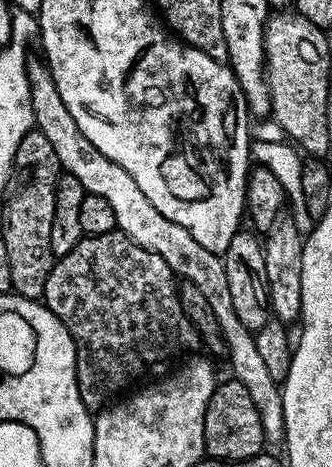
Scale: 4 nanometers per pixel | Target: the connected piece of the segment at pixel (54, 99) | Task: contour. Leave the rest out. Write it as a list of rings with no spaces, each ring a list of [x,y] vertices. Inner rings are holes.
[[[29,60],[26,67],[35,126],[51,142],[63,170],[76,177],[84,185],[88,195],[107,199],[108,205],[112,205],[112,213],[116,213],[118,230],[123,235],[136,241],[136,245],[164,257],[164,261],[168,261],[168,265],[174,270],[175,276],[192,281],[192,285],[197,285],[200,293],[204,293],[204,301],[212,305],[212,313],[216,313],[216,321],[220,321],[220,333],[224,333],[226,342],[226,355],[228,360],[230,359],[231,369],[234,370],[231,371],[233,378],[239,379],[248,389],[256,405],[256,413],[260,413],[265,442],[281,444],[286,434],[282,389],[279,380],[274,379],[272,373],[268,373],[260,352],[256,350],[252,332],[240,321],[240,317],[236,317],[232,293],[228,290],[228,273],[223,256],[217,251],[204,249],[204,245],[200,245],[200,241],[196,241],[196,237],[192,237],[192,233],[188,233],[184,225],[168,221],[168,217],[164,217],[164,213],[160,213],[160,209],[156,209],[156,205],[152,205],[152,201],[144,197],[140,185],[132,181],[130,174],[120,165],[116,165],[116,161],[100,153],[100,149],[96,149],[96,145],[92,145],[84,137],[73,120],[72,113],[69,113],[64,105],[50,70],[43,60]]]

